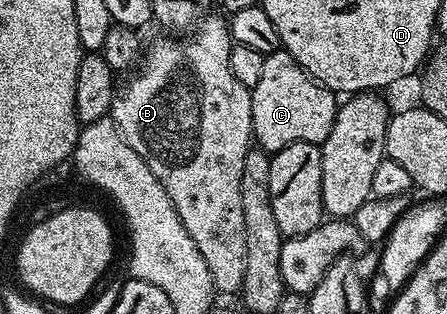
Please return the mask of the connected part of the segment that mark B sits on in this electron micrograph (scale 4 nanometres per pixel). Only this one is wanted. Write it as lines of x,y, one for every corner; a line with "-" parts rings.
213,16
207,17
205,21
201,23
197,28
189,31
185,36
162,36
158,43
151,48
147,49
145,53
141,55
140,65
137,67
134,79
127,84
126,87
121,87
120,92
115,93
114,102
110,106
109,117
113,118
115,125
118,126
119,132
122,134
124,140
127,141
133,151
138,156
142,157
145,164
148,164
148,168
152,170
152,175
156,176
160,184
164,186
164,191
168,194
168,200
172,200
172,208
176,208
176,216
180,216
180,224
184,224
184,232
188,232
188,236
192,236
192,244
196,244
196,248
200,248
200,256
204,256
204,264
208,264
208,272
212,272
212,284
215,291
219,295
222,294
234,294
237,295
242,288
242,281
244,280
244,260
246,259
246,241
244,240
244,210
240,208
240,176
244,172
244,156
252,148
252,139
254,137
254,129
252,128
252,100
250,99
251,87
240,84
240,80
236,80
236,76
232,76
232,68
228,68
228,56
230,55
230,47
232,45
232,39
230,37
230,28
225,17
213,18

